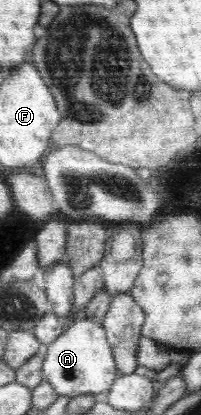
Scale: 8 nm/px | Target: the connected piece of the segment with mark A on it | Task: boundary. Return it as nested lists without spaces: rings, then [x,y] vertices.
[[[85,317],[72,319],[66,331],[47,344],[47,353],[42,363],[42,379],[54,386],[58,396],[68,396],[72,399],[79,395],[106,394],[116,379],[116,373],[118,368],[106,339],[103,323]]]

